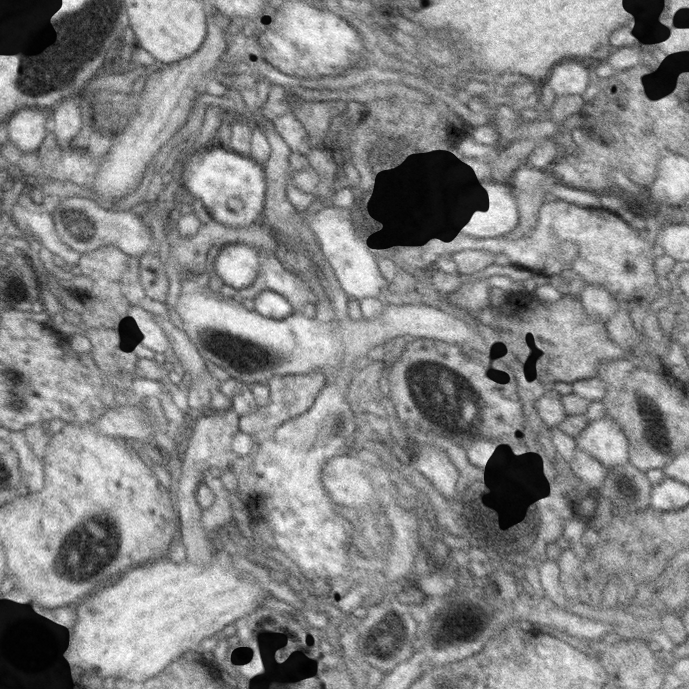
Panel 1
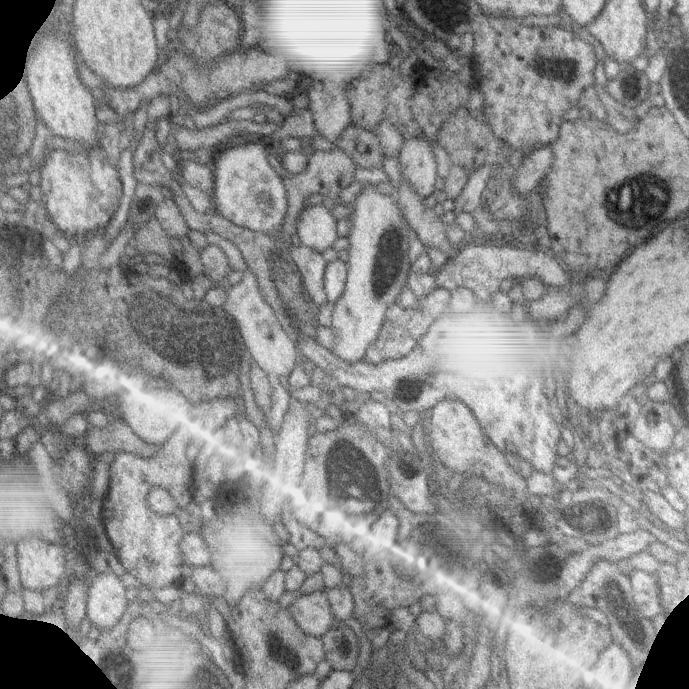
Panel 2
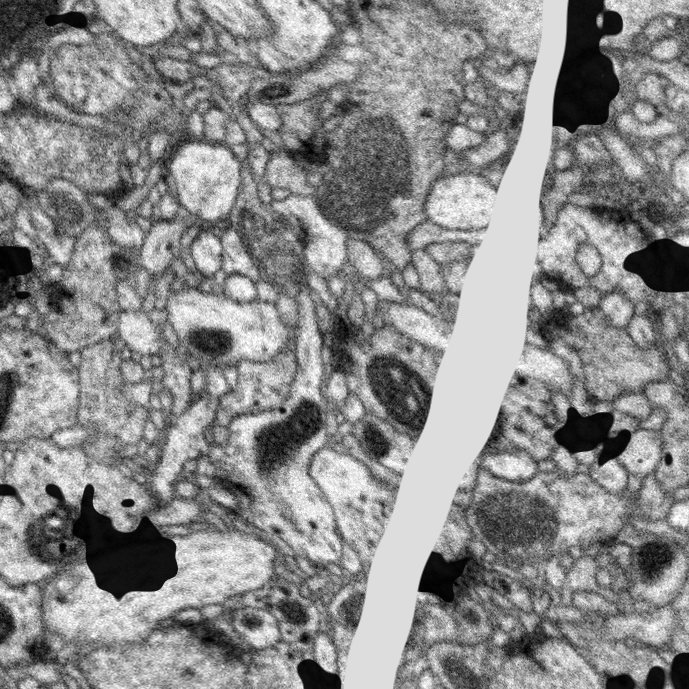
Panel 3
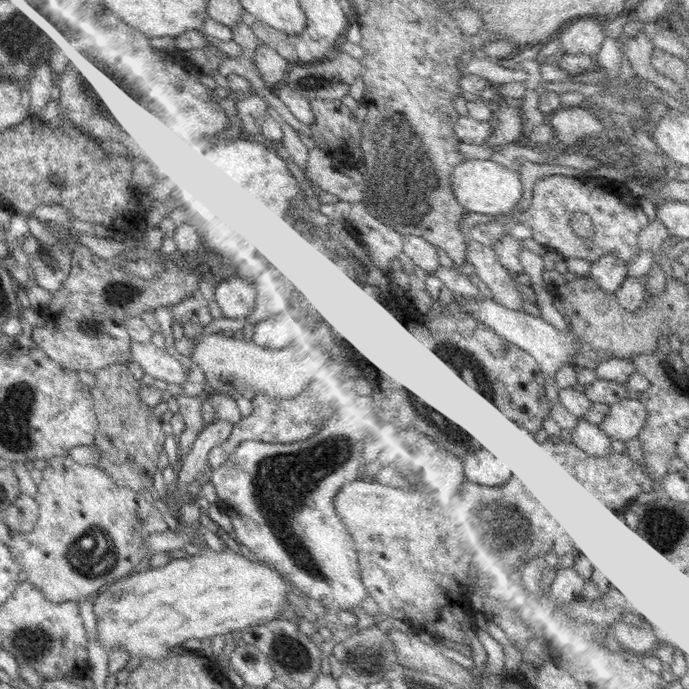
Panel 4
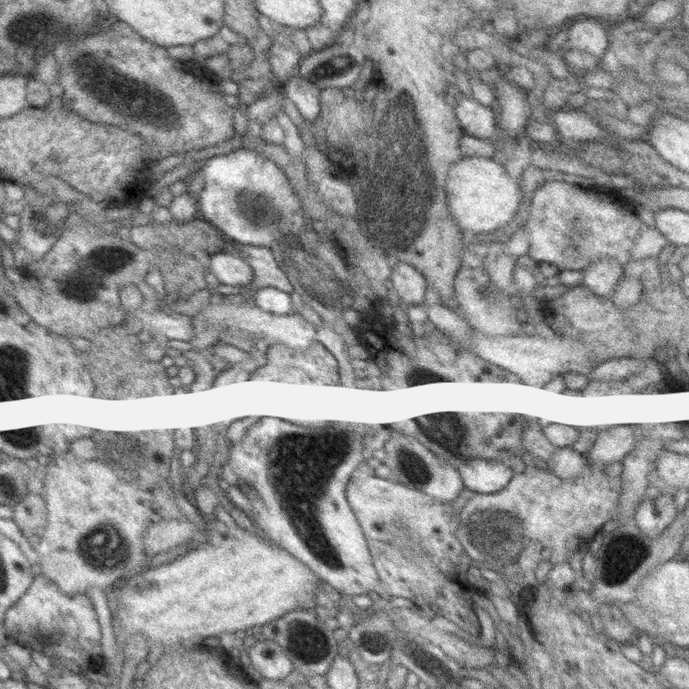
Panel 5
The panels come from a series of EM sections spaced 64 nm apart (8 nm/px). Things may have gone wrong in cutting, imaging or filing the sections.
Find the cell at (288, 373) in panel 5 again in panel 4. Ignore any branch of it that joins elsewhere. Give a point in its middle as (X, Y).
(274, 421)

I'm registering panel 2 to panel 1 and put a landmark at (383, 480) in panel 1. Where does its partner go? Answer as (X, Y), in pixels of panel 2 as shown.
(443, 454)

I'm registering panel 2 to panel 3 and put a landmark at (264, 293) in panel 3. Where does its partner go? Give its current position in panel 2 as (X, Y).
(330, 308)

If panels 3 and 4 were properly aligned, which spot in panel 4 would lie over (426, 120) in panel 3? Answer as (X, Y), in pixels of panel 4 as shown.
(433, 119)

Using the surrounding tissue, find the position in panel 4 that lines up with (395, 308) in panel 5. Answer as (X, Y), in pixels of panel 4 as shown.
(411, 277)

